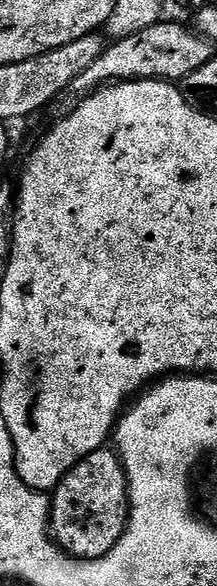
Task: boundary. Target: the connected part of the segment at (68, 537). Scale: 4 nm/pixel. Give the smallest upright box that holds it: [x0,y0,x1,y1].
[48,446,129,560]

